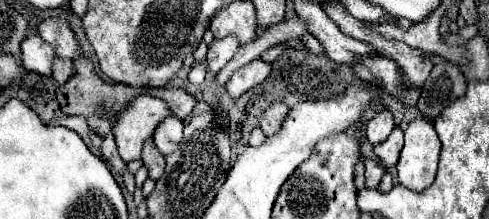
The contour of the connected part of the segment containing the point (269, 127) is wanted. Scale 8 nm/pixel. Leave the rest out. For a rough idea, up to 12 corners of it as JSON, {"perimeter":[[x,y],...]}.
{"perimeter":[[270,104],[260,118],[266,136],[274,136],[288,114],[286,104]]}

